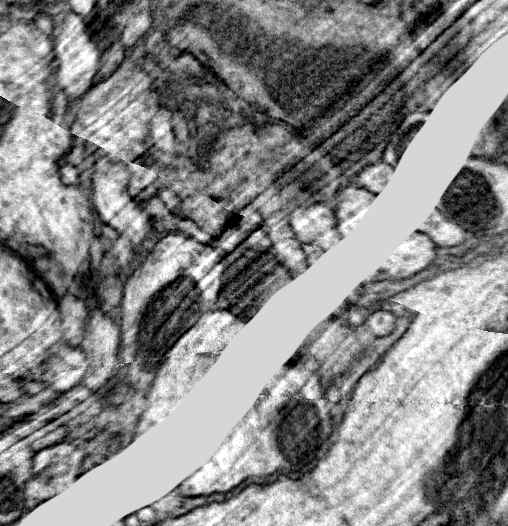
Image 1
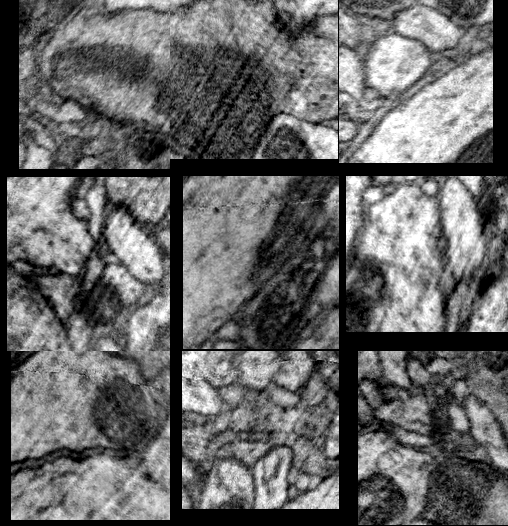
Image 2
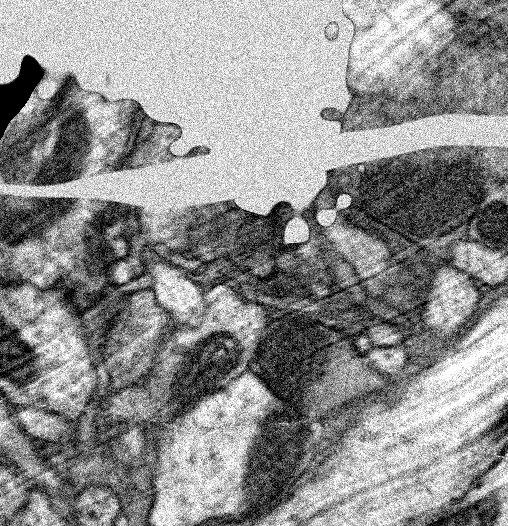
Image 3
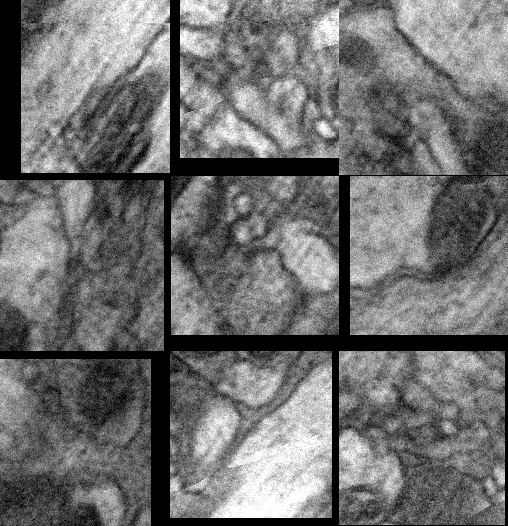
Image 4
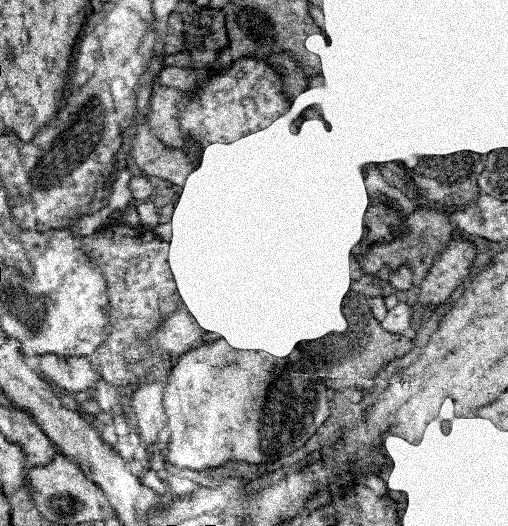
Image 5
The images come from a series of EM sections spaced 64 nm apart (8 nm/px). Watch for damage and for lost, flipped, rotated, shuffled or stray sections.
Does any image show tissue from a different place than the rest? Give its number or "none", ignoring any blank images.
none

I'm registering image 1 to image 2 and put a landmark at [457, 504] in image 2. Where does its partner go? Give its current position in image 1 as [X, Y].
[245, 292]

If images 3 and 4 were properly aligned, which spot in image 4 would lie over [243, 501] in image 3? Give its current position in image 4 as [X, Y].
[432, 252]

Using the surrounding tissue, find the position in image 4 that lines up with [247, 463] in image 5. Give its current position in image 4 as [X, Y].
[417, 279]

